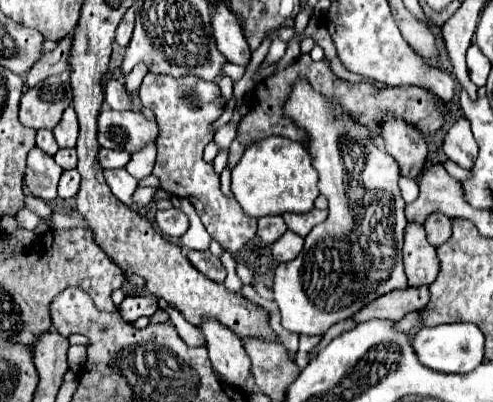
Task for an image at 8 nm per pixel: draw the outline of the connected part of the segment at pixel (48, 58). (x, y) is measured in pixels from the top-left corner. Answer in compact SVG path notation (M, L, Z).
M66 35L66 39L60 39L56 49L50 53L44 53L42 59L38 63L34 63L34 67L30 69L26 83L30 87L34 87L36 83L40 83L42 79L50 77L50 75L58 75L64 69L68 69L68 61L70 61L70 41L72 35Z

